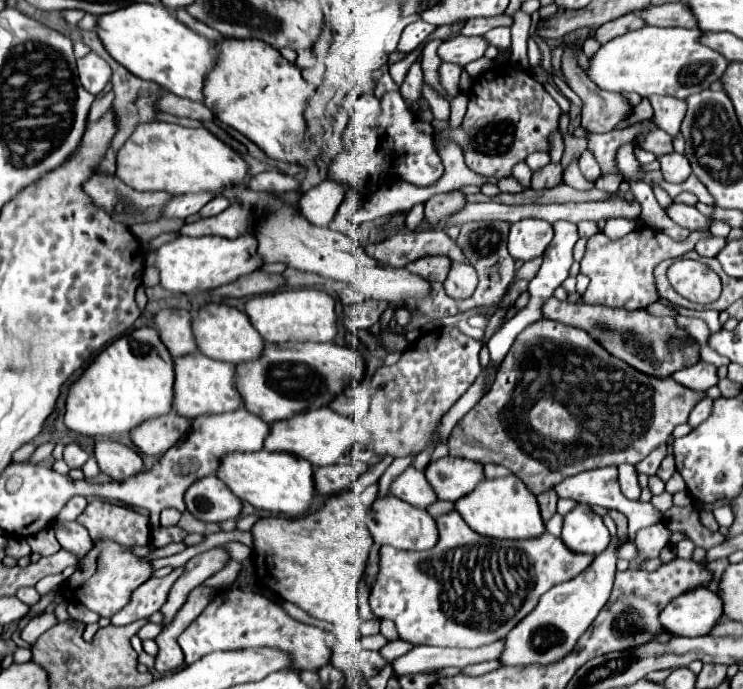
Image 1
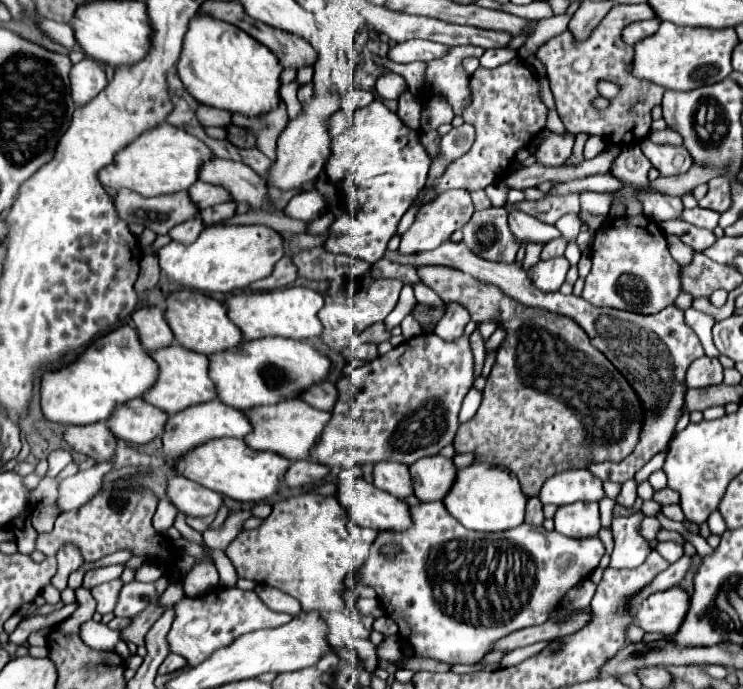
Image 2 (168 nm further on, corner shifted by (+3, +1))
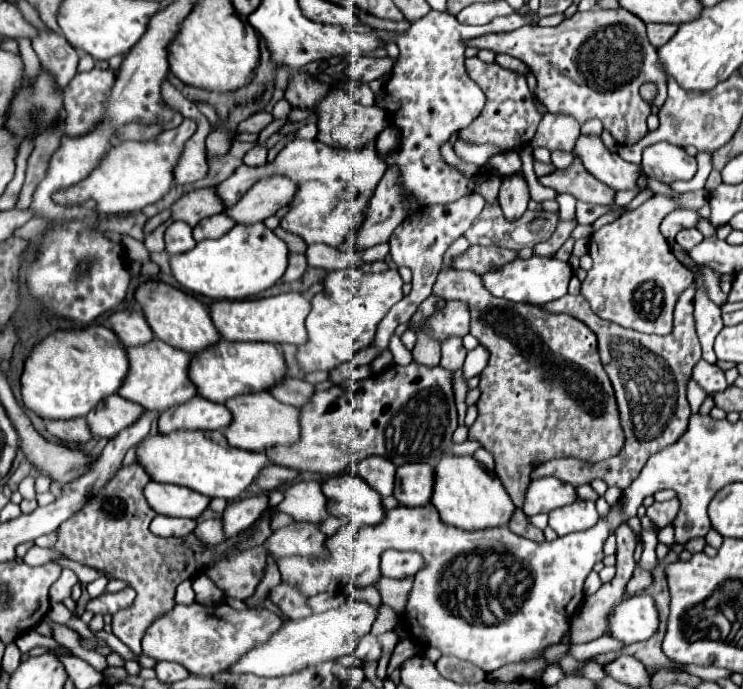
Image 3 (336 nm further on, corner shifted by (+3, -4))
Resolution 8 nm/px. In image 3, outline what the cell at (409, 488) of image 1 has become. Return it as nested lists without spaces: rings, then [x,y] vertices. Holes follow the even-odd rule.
[[[366,457],[362,463],[358,463],[358,475],[382,497],[388,497],[394,491],[394,473],[394,463],[386,461],[384,457]]]

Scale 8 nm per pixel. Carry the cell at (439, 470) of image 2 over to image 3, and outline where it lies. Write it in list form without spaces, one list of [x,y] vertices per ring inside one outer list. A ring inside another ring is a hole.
[[[406,463],[396,469],[396,489],[394,497],[404,507],[418,507],[430,501],[430,491],[434,487],[432,467],[426,463]]]

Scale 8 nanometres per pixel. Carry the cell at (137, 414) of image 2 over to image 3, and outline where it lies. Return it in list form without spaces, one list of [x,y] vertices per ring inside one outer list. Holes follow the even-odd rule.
[[[112,395],[106,397],[106,401],[100,401],[100,405],[96,405],[88,415],[88,427],[96,437],[106,437],[112,439],[114,435],[118,435],[126,425],[132,425],[140,415],[142,415],[142,407],[138,407],[132,401],[126,401],[124,397]]]

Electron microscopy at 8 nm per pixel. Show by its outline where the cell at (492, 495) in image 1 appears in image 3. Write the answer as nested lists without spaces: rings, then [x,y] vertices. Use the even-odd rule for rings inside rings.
[[[444,453],[434,467],[434,489],[430,503],[438,509],[440,519],[444,523],[470,531],[506,525],[514,511],[510,495],[506,493],[506,489],[494,473],[484,469],[484,465],[476,461],[472,455],[452,453]]]

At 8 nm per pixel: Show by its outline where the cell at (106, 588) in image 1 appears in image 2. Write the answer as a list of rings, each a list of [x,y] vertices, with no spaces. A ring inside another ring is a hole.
[[[116,578],[116,580],[110,580],[106,584],[100,584],[100,586],[92,588],[92,596],[98,602],[96,612],[100,612],[101,615],[112,612],[114,606],[118,604],[118,596],[120,596],[122,586],[124,586],[124,582],[120,578]]]

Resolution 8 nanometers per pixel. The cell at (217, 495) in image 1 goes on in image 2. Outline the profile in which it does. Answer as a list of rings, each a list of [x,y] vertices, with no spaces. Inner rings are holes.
[[[176,476],[174,480],[168,480],[166,494],[168,500],[186,516],[212,516],[224,504],[218,492],[204,488],[184,476]]]

